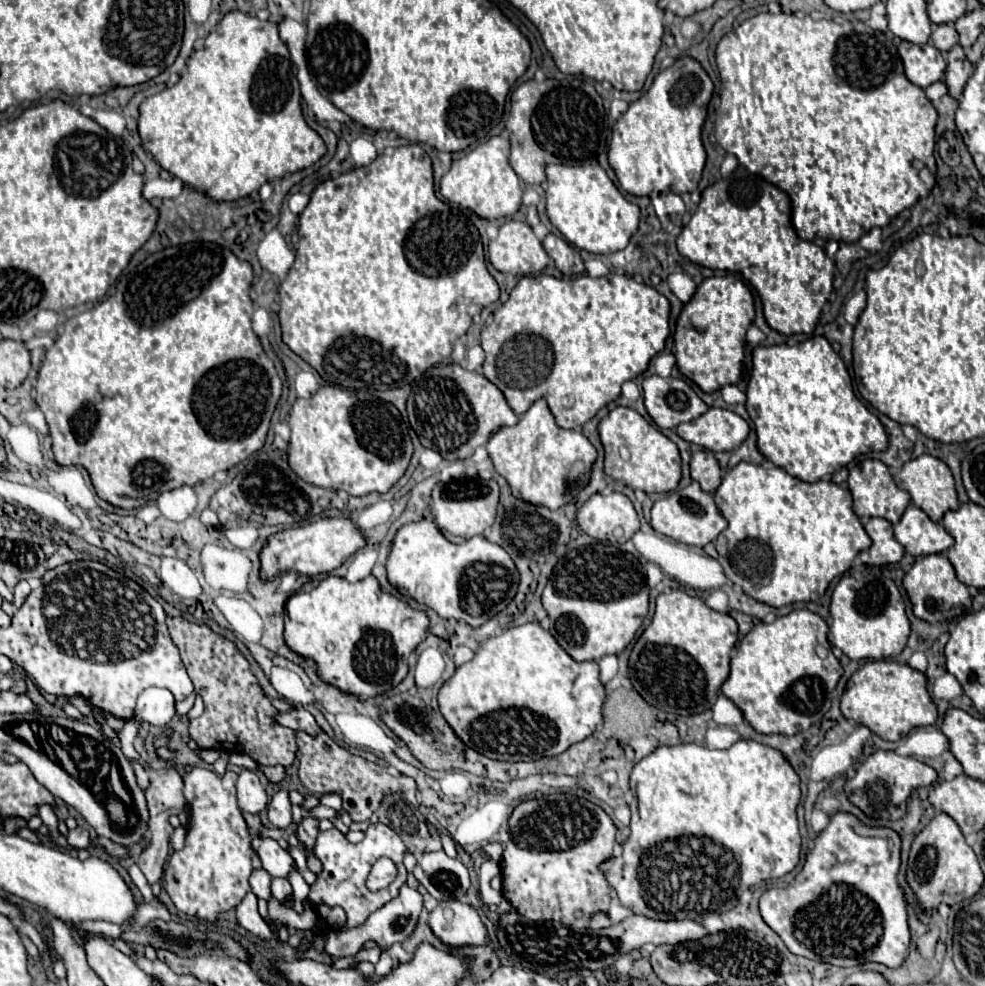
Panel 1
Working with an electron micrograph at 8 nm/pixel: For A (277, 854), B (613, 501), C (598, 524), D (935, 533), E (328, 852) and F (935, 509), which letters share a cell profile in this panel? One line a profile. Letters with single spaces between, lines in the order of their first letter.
A
B C
D
E
F

